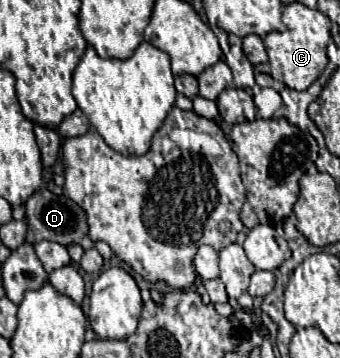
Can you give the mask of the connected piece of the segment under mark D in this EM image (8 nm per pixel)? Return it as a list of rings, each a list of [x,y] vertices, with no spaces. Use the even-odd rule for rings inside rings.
[[[47,188],[37,190],[25,202],[25,220],[27,220],[25,242],[33,244],[33,246],[41,240],[51,240],[51,242],[57,242],[63,246],[71,246],[71,244],[79,244],[83,240],[83,236],[87,236],[87,232],[89,232],[89,224],[87,224],[87,216],[83,212],[83,208],[79,208],[73,200],[69,200],[65,196],[55,196]]]

